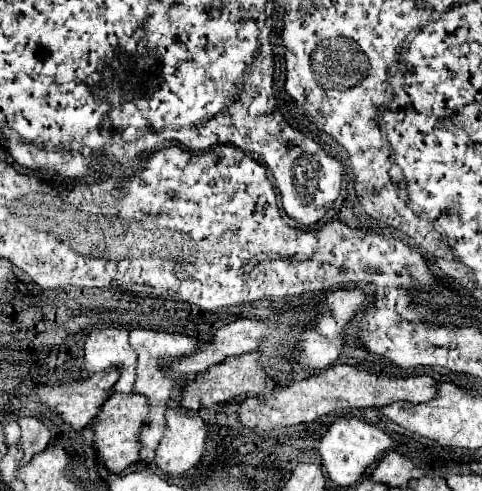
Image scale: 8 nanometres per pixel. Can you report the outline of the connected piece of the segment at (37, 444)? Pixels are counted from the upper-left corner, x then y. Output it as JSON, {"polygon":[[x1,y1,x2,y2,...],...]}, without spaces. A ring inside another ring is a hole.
{"polygon":[[26,416,26,418,20,418,18,424,20,424,20,448,24,450,24,458,20,466,24,466,26,462,32,460,34,454,46,450,52,434,50,434,50,428,36,418]]}

